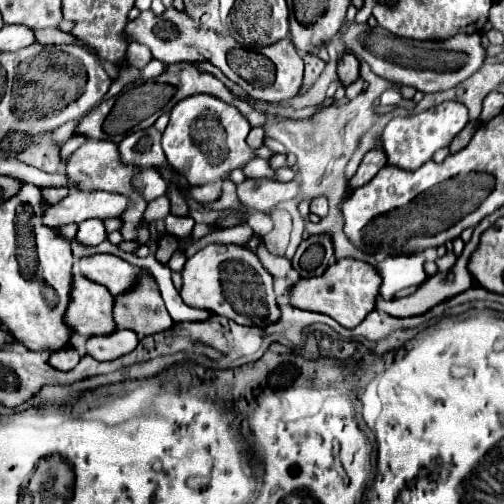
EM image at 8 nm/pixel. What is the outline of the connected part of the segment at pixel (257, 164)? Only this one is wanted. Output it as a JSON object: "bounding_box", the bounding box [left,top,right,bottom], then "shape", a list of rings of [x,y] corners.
{"bounding_box":[243,159,273,179],"shape":[[[265,159],[249,161],[249,165],[243,167],[243,173],[249,179],[273,179],[271,177],[271,167],[269,167],[269,163]]]}

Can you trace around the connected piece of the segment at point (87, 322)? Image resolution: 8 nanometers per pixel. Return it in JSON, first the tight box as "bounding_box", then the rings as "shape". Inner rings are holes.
{"bounding_box":[63,273,115,337],"shape":[[[79,273],[73,275],[71,299],[63,317],[73,335],[93,337],[115,331],[111,309],[113,295],[103,285],[93,283]]]}

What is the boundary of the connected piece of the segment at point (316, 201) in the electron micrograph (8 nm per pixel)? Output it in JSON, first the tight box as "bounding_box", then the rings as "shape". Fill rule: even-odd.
{"bounding_box":[311,195,329,217],"shape":[[[325,195],[313,197],[311,199],[311,213],[319,215],[319,217],[325,217],[329,213],[329,199]]]}

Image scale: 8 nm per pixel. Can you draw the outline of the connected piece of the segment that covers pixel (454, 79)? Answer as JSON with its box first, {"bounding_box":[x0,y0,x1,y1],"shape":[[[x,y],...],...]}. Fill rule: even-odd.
{"bounding_box":[339,21,485,93],"shape":[[[349,21],[339,31],[339,41],[349,53],[361,57],[375,75],[399,85],[411,85],[423,93],[455,87],[471,77],[485,59],[479,33],[471,37],[451,37],[447,41],[415,41],[387,33],[383,27],[369,27],[367,23]]]}

